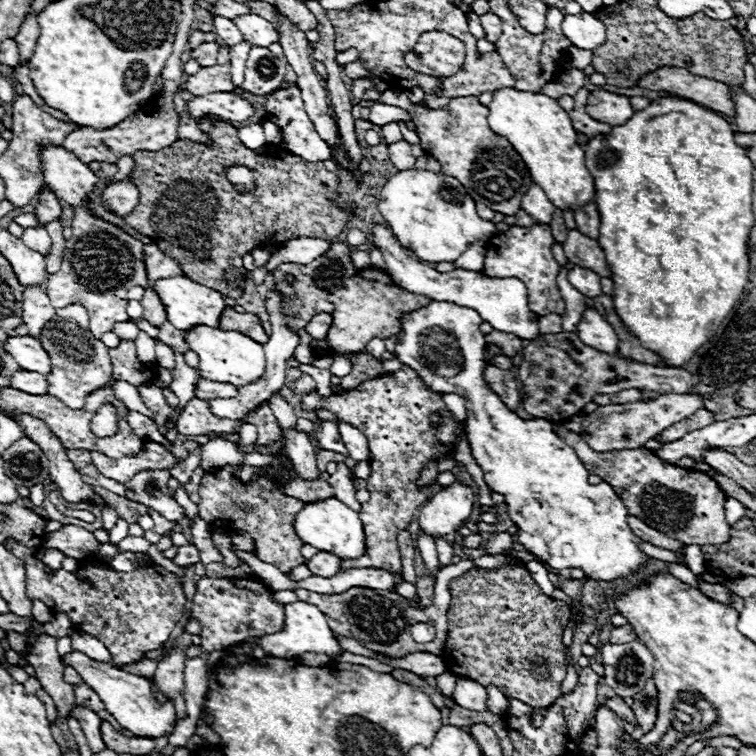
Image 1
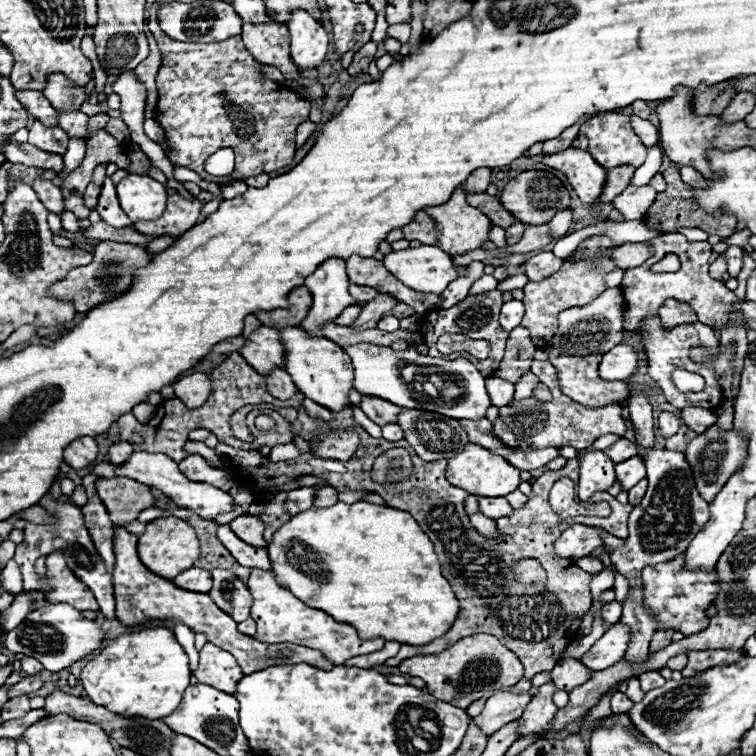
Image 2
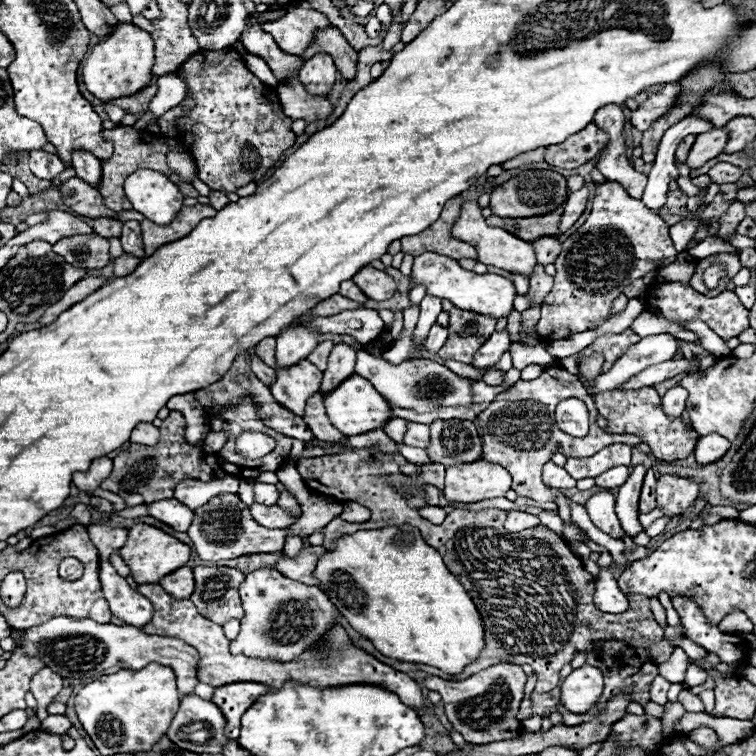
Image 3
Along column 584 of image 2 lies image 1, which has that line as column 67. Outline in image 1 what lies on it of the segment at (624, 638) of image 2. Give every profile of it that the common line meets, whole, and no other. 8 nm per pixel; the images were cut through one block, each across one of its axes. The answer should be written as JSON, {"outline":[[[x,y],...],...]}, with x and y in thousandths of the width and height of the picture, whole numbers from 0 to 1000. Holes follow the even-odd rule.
{"outline":[[[90,862],[82,870],[85,881],[95,881],[108,899],[132,921],[132,926],[138,929],[140,939],[156,952],[159,960],[164,960],[167,966],[172,966],[175,971],[183,974],[196,974],[196,976],[212,976],[217,971],[225,971],[230,958],[233,958],[233,942],[230,942],[230,931],[220,929],[220,931],[209,931],[206,923],[201,921],[198,913],[198,902],[188,894],[177,894],[172,889],[164,889],[159,884],[151,884],[146,878],[130,876],[116,870],[108,862]]]}

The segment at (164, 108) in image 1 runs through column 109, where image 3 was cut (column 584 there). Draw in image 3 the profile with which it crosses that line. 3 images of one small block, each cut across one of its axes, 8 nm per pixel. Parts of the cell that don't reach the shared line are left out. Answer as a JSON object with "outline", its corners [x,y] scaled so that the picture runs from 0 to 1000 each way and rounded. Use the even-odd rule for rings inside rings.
{"outline":[[[778,164],[767,177],[757,177],[757,183],[749,183],[741,193],[725,193],[722,214],[749,225],[765,222],[783,212],[799,188],[804,188],[804,180],[788,164]]]}

